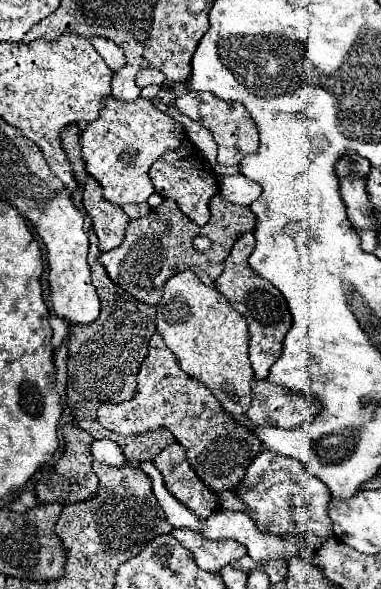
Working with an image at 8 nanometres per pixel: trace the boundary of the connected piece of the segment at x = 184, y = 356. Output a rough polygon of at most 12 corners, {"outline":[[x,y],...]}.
{"outline":[[190,270],[164,284],[156,332],[226,412],[246,414],[248,324]]}

